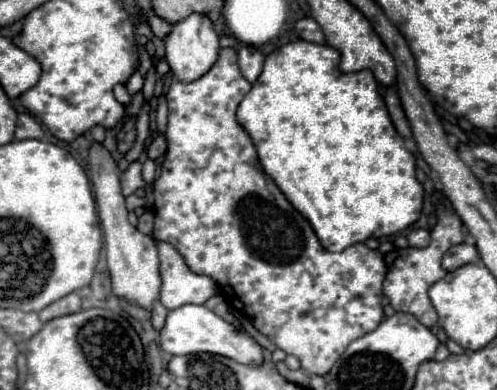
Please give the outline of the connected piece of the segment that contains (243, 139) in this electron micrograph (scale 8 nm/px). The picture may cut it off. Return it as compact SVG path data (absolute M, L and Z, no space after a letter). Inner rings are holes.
M223 48L219 52L219 60L213 64L213 68L201 76L199 80L195 82L189 82L189 84L183 84L183 82L173 82L169 92L167 92L167 104L169 104L169 122L167 122L167 154L165 154L165 160L161 164L161 176L155 180L153 184L153 198L155 198L155 226L153 226L153 240L157 242L169 242L187 262L187 266L195 272L195 274L205 274L209 278L213 278L221 292L223 292L223 298L237 310L241 310L243 314L247 314L251 318L251 324L261 332L265 334L277 348L281 348L283 352L287 354L293 354L299 358L301 362L301 368L307 370L309 374L327 374L333 364L337 362L337 358L345 352L345 348L349 346L349 342L361 338L361 334L367 334L371 330L375 330L379 326L379 322L383 320L383 280L385 280L385 262L383 262L383 256L379 250L369 250L367 246L363 244L353 244L349 248L345 248L343 252L327 252L315 232L311 230L309 222L289 204L289 200L283 196L283 192L277 188L275 182L271 182L269 178L265 178L263 170L261 170L261 164L259 164L259 158L257 158L257 152L255 152L255 146L249 138L249 134L239 126L239 122L235 120L235 112L237 112L237 106L241 104L241 100L245 98L245 94L251 90L251 84L243 78L243 74L239 72L239 66L237 66L237 52L233 48Z

